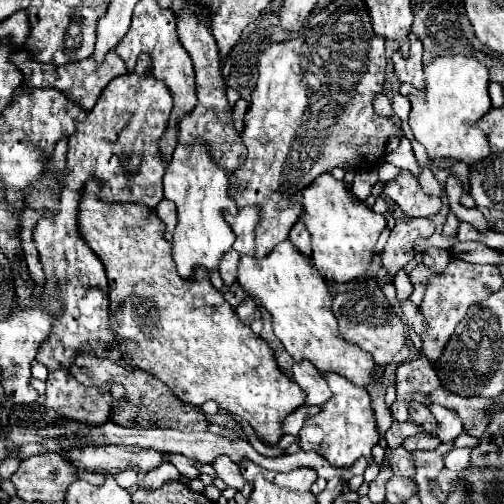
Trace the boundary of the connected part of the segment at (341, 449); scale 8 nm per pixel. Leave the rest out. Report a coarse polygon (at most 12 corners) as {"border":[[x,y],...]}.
{"border":[[324,376],[332,398],[298,438],[334,468],[372,458],[366,388]]}

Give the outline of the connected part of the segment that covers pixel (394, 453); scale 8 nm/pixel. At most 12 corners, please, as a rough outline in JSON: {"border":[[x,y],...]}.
{"border":[[402,446],[386,450],[394,474],[412,478],[414,458]]}

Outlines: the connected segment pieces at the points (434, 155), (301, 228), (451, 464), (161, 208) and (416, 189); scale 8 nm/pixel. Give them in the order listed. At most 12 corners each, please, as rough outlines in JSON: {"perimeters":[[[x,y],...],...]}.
{"perimeters":[[[468,56],[424,66],[408,124],[430,160],[476,166],[488,70]],[[302,220],[294,224],[290,242],[310,258],[310,234]],[[455,448],[445,466],[461,474],[470,464],[470,448]],[[164,198],[156,216],[166,224],[166,238],[172,240],[176,206]],[[406,170],[386,184],[388,194],[412,218],[442,208]]]}

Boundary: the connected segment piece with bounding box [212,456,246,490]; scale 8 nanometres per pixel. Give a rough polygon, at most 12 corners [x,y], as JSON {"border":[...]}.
{"border":[[228,456],[212,462],[216,476],[226,486],[242,490],[242,478],[238,464]]}

